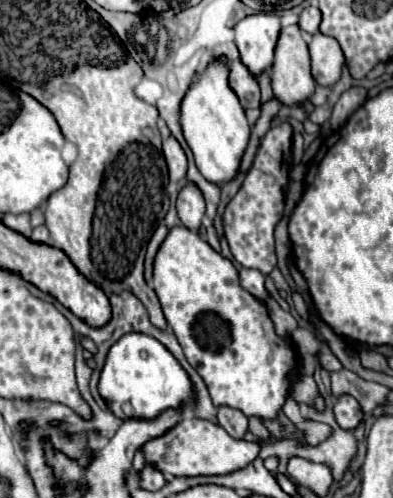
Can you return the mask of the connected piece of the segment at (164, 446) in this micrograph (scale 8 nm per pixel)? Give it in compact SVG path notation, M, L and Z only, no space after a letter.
M185 415L175 427L171 427L169 431L165 431L161 437L155 437L147 443L141 445L141 451L145 455L145 463L159 469L161 473L171 473L175 477L197 477L197 475L227 475L233 473L237 469L247 467L251 461L257 459L259 455L259 445L257 443L249 443L249 441L237 441L233 439L221 425L215 425L211 421L199 419L195 415Z

